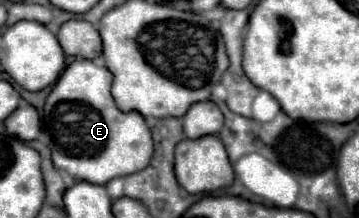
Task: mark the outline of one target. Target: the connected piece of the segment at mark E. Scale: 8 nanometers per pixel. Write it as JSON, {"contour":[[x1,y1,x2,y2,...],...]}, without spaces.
{"contour":[[73,61,53,91,49,93,43,109,43,129,51,137,51,157,57,169,65,169,71,177,83,179,95,185,105,185,113,177,123,177,145,169,153,157,151,131,139,113,123,113,117,109,111,97,111,73,105,67,97,67,93,61]]}

